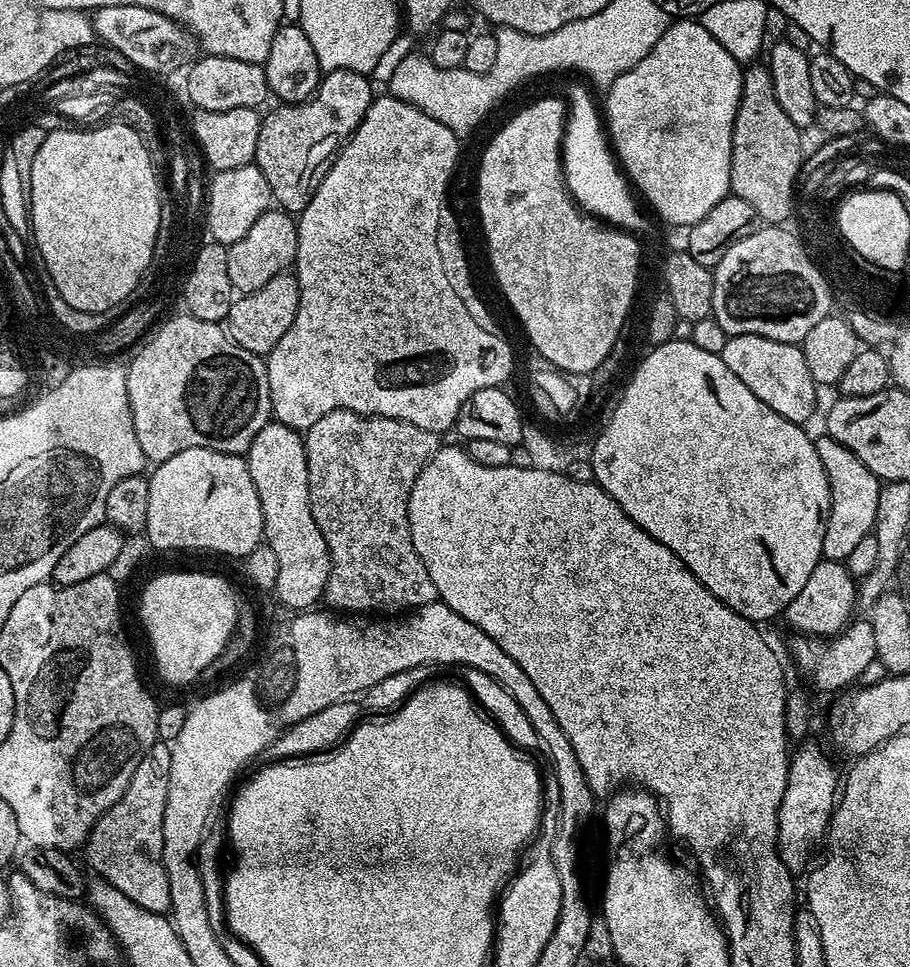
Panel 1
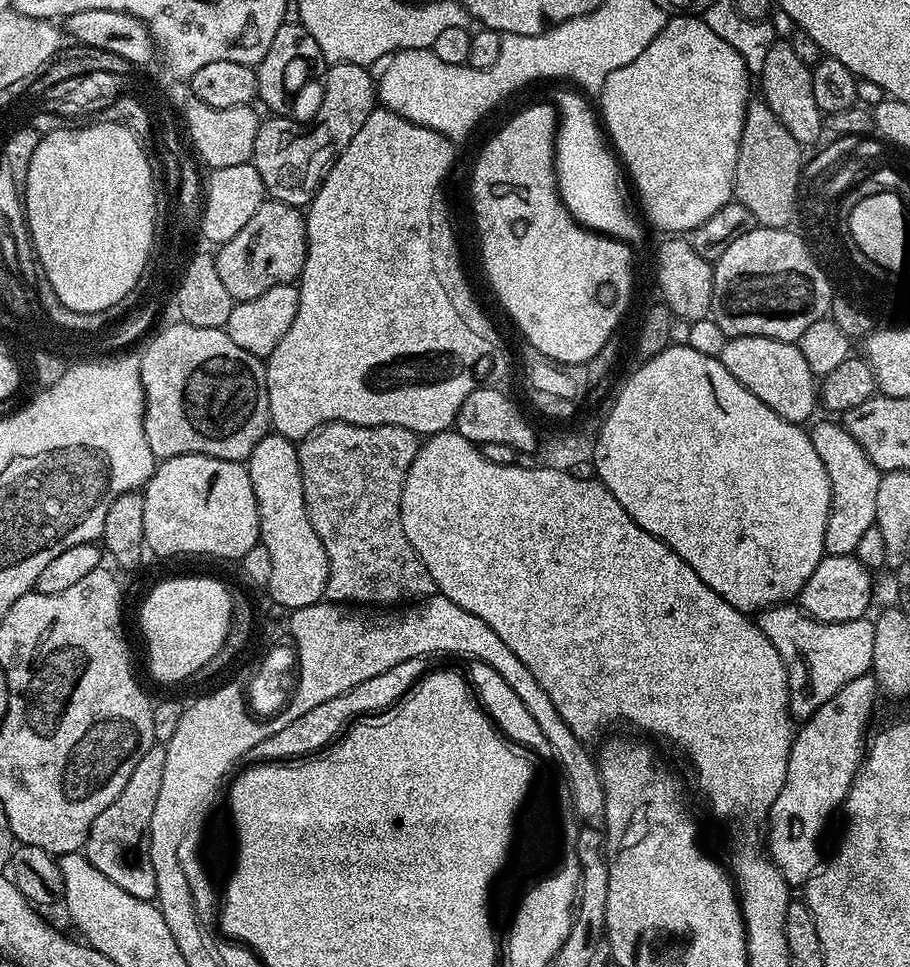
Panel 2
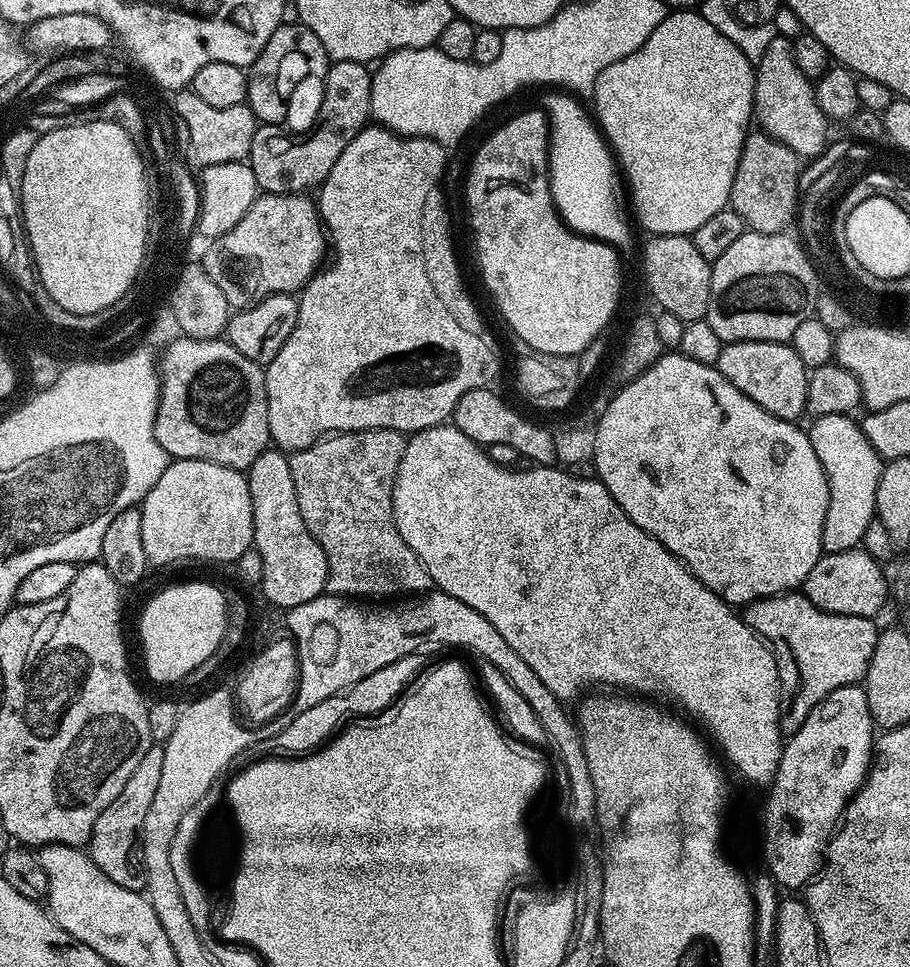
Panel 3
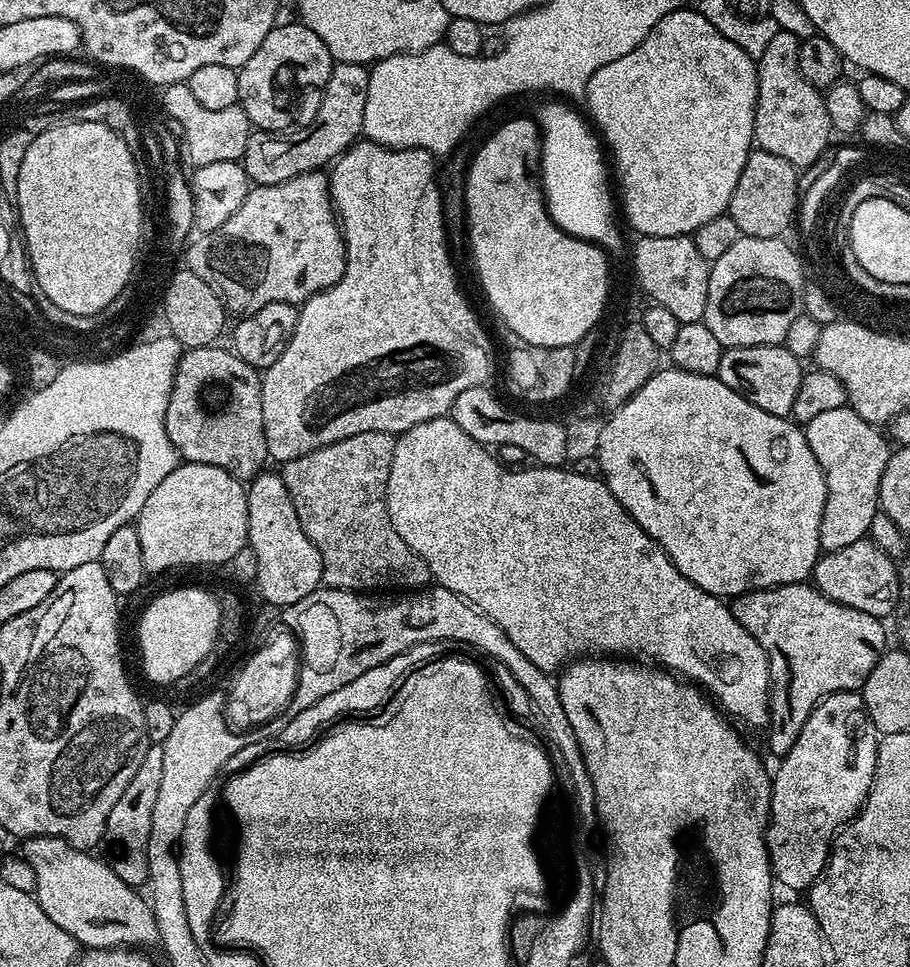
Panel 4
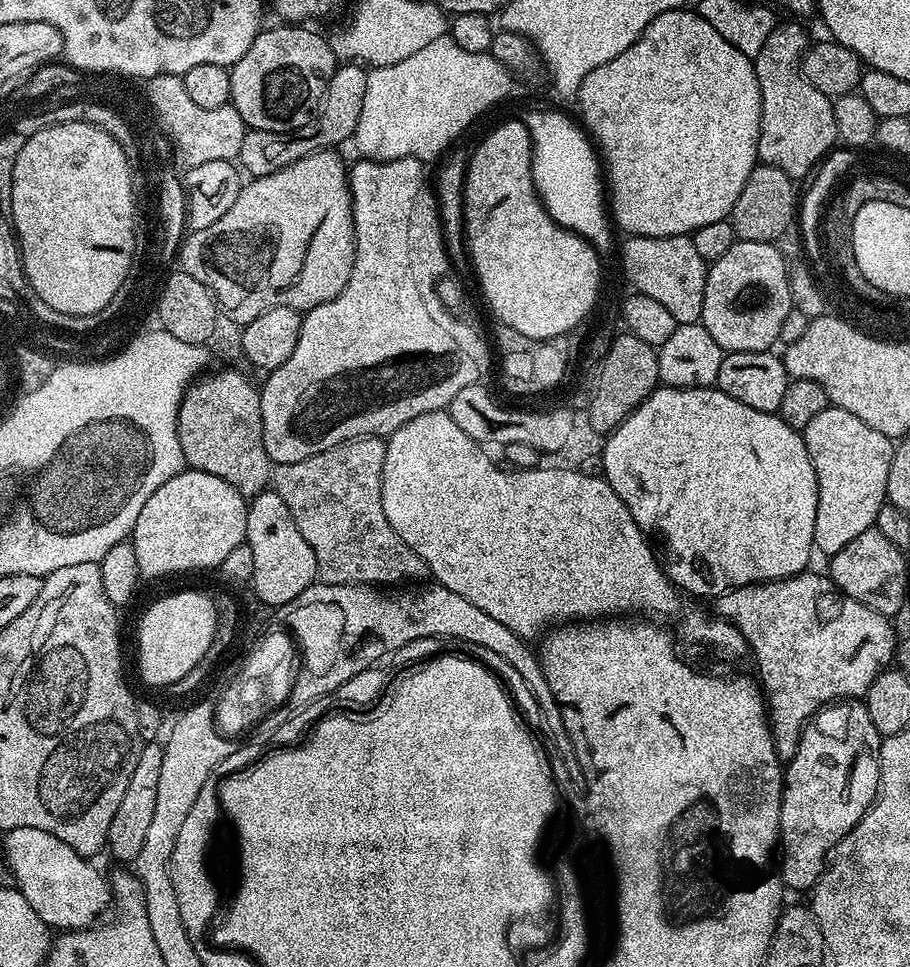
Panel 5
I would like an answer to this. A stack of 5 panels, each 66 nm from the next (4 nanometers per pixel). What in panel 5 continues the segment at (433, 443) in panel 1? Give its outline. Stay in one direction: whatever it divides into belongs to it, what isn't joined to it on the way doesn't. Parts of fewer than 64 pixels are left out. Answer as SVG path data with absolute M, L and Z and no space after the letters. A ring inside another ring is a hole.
M359 436L353 440L342 442L338 446L330 446L330 450L322 450L322 454L302 458L302 462L286 462L273 467L270 481L271 491L276 492L278 498L282 498L282 502L286 502L286 510L290 510L290 518L294 518L294 526L298 526L302 538L306 538L306 542L310 542L310 550L314 550L314 558L316 559L316 574L319 583L400 586L403 585L400 584L403 580L420 580L423 576L427 577L429 575L426 562L422 562L422 558L418 558L418 554L414 554L414 550L410 550L410 546L406 546L406 542L402 542L402 538L398 538L398 534L394 534L394 526L390 526L390 522L386 522L386 510L382 510L382 486L380 485L382 462L385 458L386 443L381 437Z

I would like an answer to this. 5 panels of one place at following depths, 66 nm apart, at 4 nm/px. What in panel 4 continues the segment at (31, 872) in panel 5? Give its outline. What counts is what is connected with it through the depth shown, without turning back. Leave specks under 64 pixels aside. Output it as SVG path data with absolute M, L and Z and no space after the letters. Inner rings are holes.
M29 836L23 842L24 861L28 863L36 879L36 900L42 906L42 910L46 910L46 918L62 926L66 934L76 939L77 945L85 949L139 946L144 950L151 949L151 944L152 947L159 945L158 926L154 926L154 914L147 899L124 900L124 896L133 895L133 888L122 882L122 878L118 878L118 874L114 874L114 870L103 859L95 860L91 851L70 846L57 836Z

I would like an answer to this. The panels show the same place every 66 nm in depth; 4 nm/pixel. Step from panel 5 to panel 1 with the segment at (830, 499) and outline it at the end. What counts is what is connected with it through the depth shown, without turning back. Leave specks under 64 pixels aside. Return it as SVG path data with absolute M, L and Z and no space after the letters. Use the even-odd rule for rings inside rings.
M820 434L820 437L818 435L815 437L814 443L818 450L818 458L822 458L822 470L826 470L832 495L832 510L828 513L826 530L822 538L823 559L844 562L857 548L858 542L862 542L862 538L873 535L882 481L867 468L862 458L858 458L858 454L846 450L842 442L826 434Z

